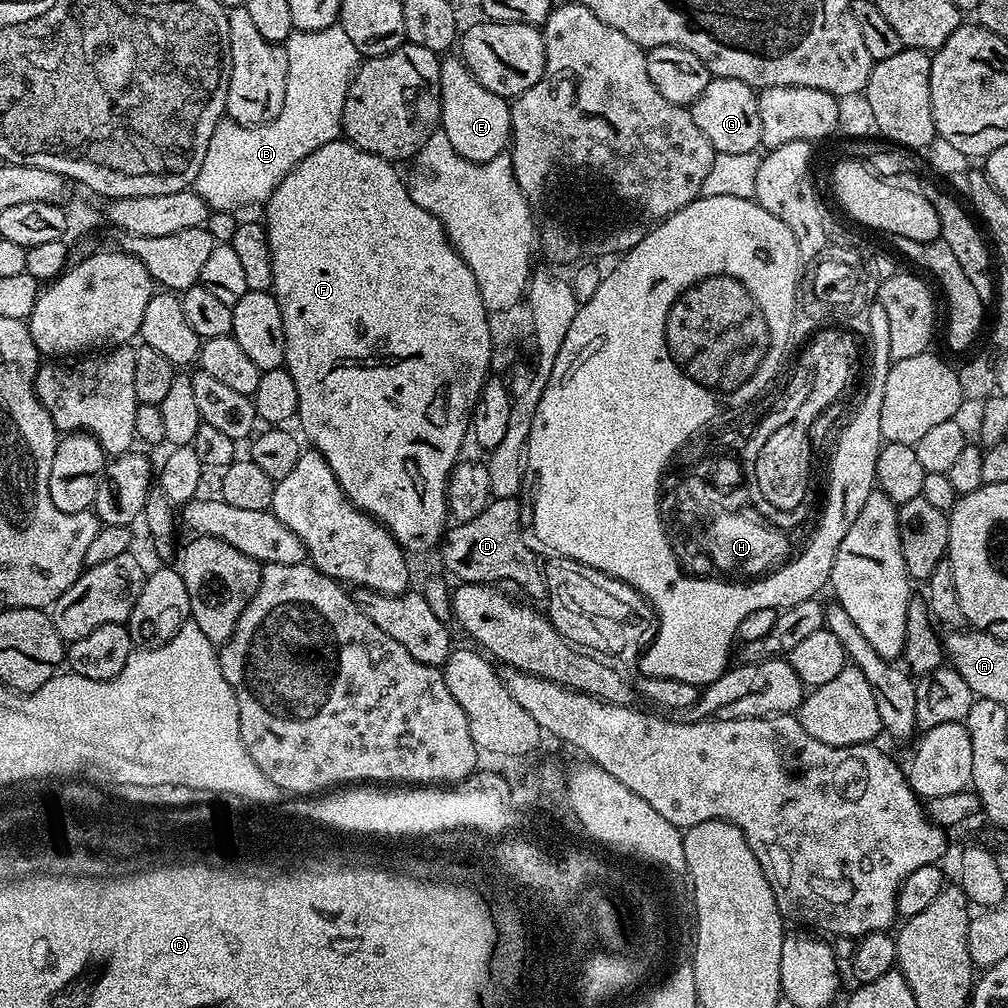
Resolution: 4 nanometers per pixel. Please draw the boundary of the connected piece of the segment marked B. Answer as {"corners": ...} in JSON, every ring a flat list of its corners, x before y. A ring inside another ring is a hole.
{"corners":[[339,23,330,25,326,30,310,30,309,32,292,31,283,45,288,59,286,74,286,102,282,102,282,110,278,110,278,118,265,124,255,124,248,128,245,124,236,124,233,120,222,118,214,126,214,134,210,134,210,146,206,146,206,158,202,158,202,167,191,191,197,192,214,212,235,213,236,208,244,208,247,204,260,204,272,197,272,192,318,146,333,143,341,135,342,106,346,106,346,94,352,76,362,63,362,57,354,42,340,28]]}

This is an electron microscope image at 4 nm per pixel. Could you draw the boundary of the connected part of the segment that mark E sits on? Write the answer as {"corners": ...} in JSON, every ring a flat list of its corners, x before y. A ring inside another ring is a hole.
{"corners":[[456,54,445,55,440,61,440,128,461,160,475,164,505,155,512,138,511,103,494,90,486,90]]}

